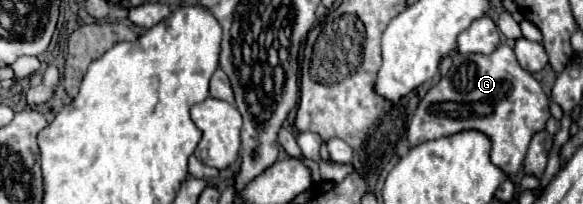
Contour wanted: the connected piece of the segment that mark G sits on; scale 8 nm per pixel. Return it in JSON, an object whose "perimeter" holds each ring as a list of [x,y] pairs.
{"perimeter":[[[500,44],[496,48],[496,52],[492,52],[490,56],[454,54],[454,64],[448,70],[448,74],[444,78],[440,78],[440,82],[426,92],[426,96],[420,100],[420,104],[416,108],[412,122],[408,126],[408,146],[414,148],[418,144],[424,144],[426,140],[438,140],[442,136],[452,136],[454,132],[478,130],[478,132],[486,134],[492,142],[492,150],[490,150],[492,164],[502,168],[502,172],[506,176],[514,176],[522,168],[532,134],[544,130],[544,124],[548,122],[548,118],[550,118],[550,100],[544,94],[542,86],[534,80],[534,76],[530,72],[526,72],[518,64],[514,50],[506,44]]]}

